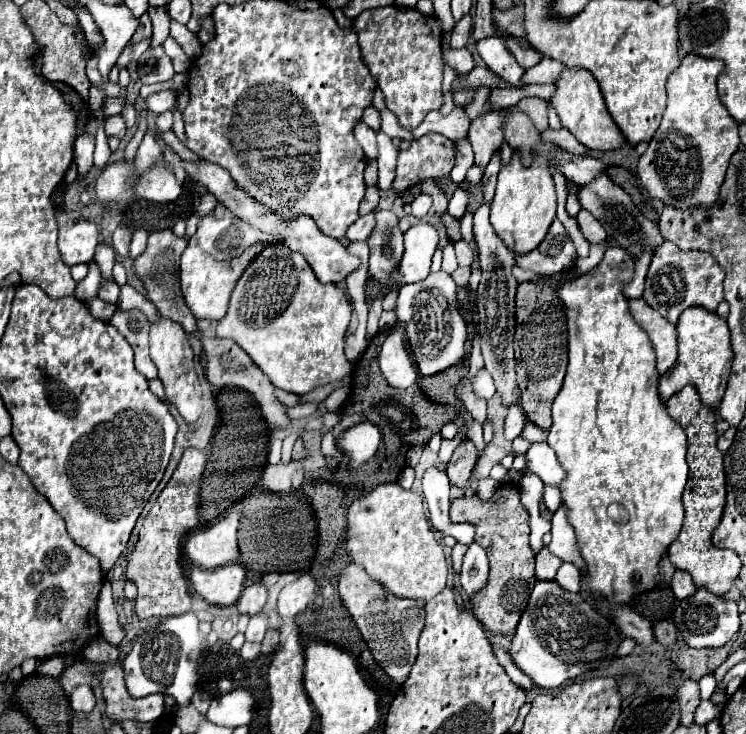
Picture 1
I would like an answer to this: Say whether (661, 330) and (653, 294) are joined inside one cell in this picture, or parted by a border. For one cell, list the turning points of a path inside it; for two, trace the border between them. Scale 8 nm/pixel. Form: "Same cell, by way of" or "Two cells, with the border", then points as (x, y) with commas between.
Two cells, with the border (642, 299), (651, 308), (657, 310), (663, 318), (676, 325)

